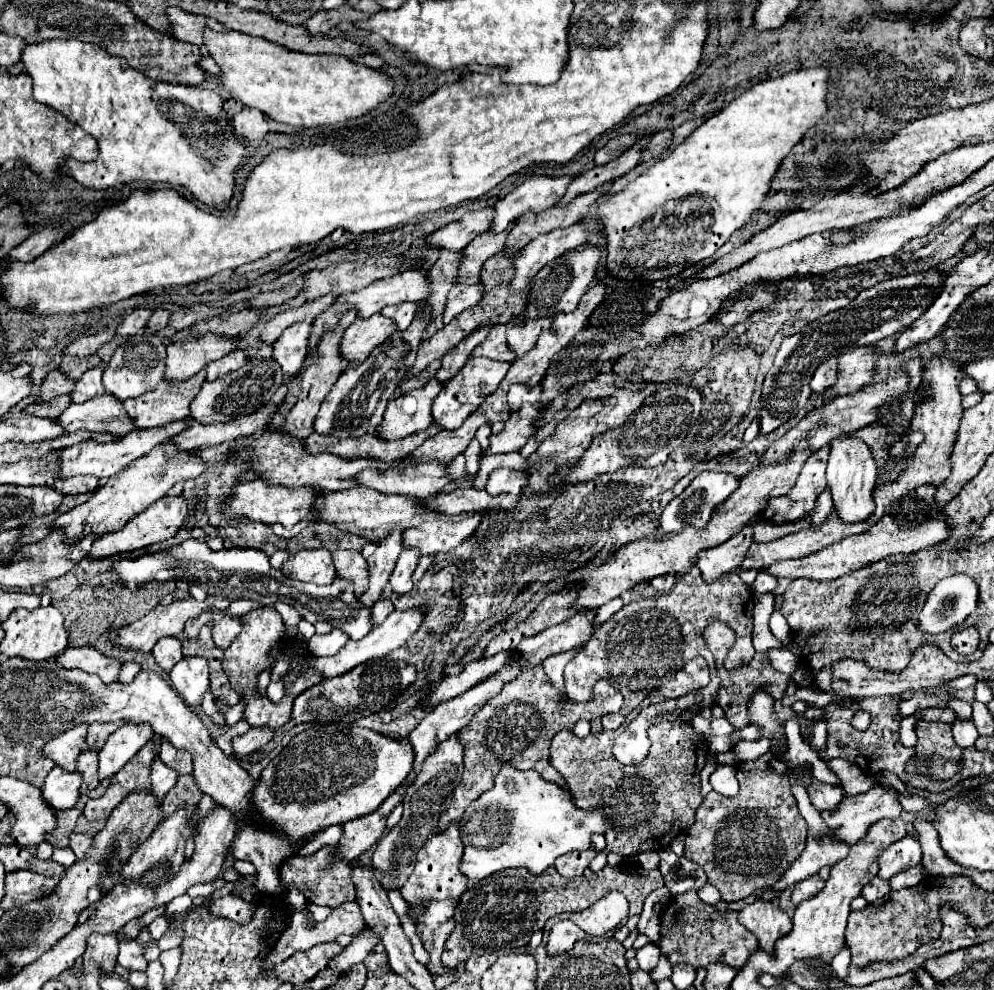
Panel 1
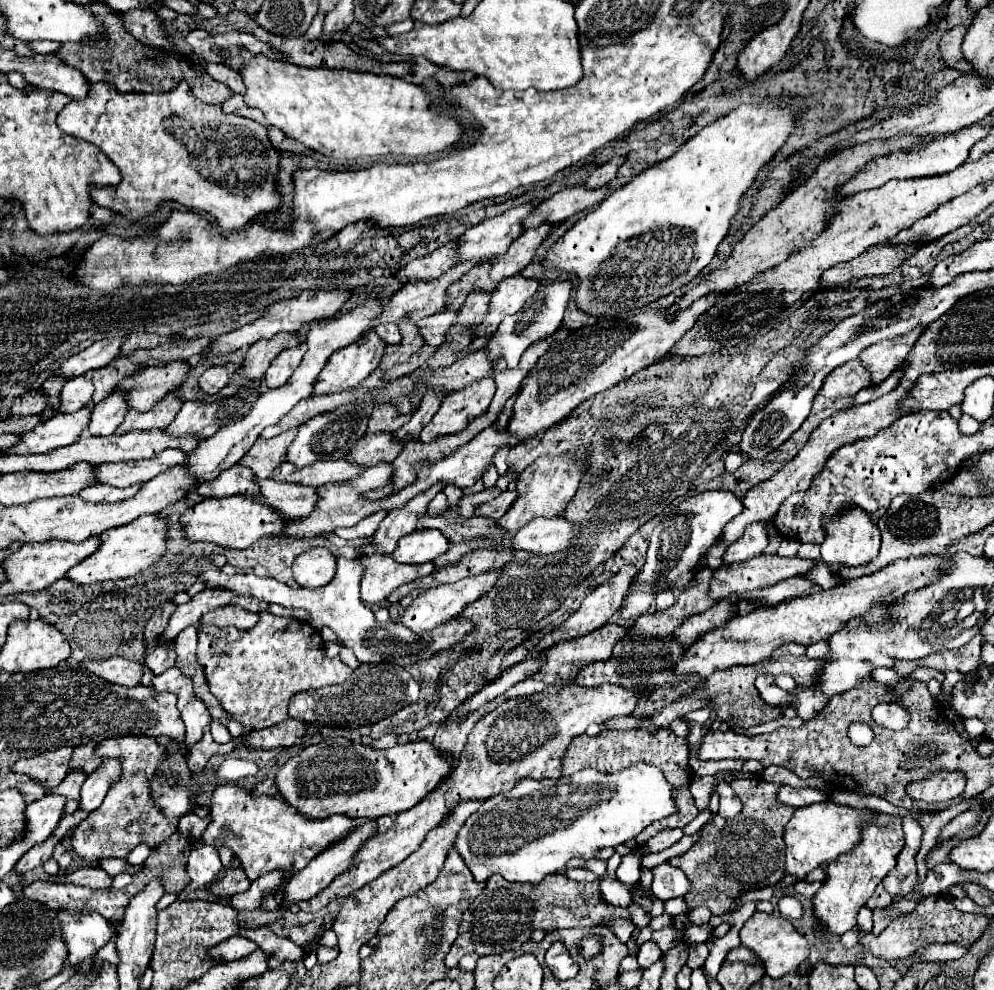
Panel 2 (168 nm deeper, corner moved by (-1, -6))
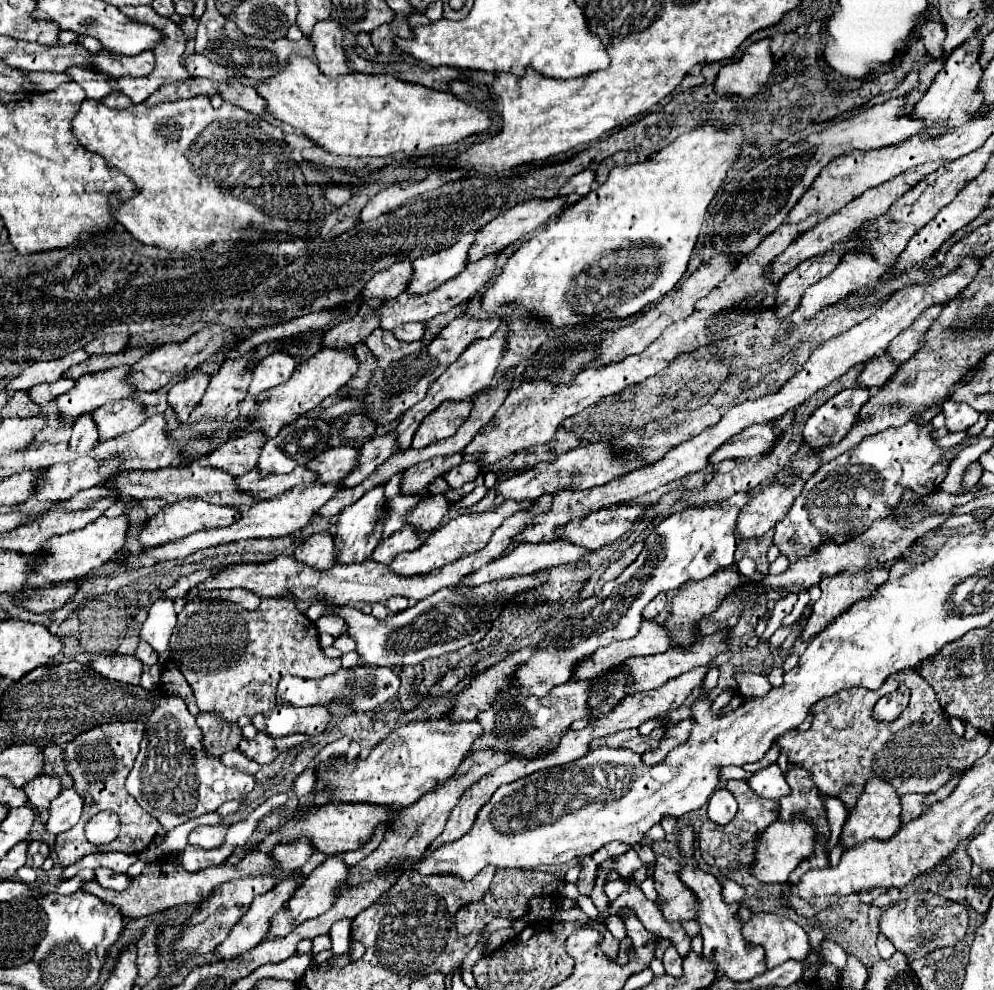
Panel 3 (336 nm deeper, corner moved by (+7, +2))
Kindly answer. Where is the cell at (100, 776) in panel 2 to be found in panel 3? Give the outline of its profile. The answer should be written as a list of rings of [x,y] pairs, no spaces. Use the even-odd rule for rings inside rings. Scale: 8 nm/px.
[[[74,788],[62,790],[60,796],[52,800],[46,830],[54,836],[70,830],[80,820],[82,806],[84,806],[84,798]]]

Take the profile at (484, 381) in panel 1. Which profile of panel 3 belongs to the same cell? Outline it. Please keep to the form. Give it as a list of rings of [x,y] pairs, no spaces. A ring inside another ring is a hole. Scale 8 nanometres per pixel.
[[[446,402],[440,406],[440,410],[434,410],[424,422],[420,424],[420,430],[416,432],[412,440],[412,448],[426,448],[432,442],[450,438],[456,434],[456,430],[464,424],[472,410],[470,402]]]

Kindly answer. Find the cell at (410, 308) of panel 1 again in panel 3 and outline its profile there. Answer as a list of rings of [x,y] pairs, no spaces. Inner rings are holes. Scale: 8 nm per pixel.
[[[456,318],[430,344],[424,342],[402,344],[394,338],[391,331],[376,328],[364,342],[372,352],[372,356],[378,358],[378,364],[376,364],[376,374],[372,374],[370,378],[370,388],[364,394],[362,414],[366,414],[372,422],[376,420],[394,422],[402,412],[406,412],[408,408],[412,408],[416,402],[424,398],[430,384],[466,350],[468,344],[480,338],[490,338],[498,326],[500,320]]]

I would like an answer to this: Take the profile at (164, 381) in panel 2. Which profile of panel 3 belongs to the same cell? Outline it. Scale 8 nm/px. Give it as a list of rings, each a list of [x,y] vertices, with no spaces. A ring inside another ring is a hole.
[[[122,366],[116,370],[80,376],[80,380],[76,380],[72,390],[56,398],[58,414],[64,420],[64,424],[76,422],[78,416],[88,414],[106,402],[132,398],[134,390],[126,382],[128,374],[130,374],[130,368]]]

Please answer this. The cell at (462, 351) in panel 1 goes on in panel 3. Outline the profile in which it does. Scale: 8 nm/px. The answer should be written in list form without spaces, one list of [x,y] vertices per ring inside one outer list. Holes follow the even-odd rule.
[[[390,432],[384,438],[372,438],[358,450],[358,464],[344,480],[340,480],[340,488],[350,488],[368,478],[376,466],[380,466],[386,458],[390,458],[396,450],[396,434]]]

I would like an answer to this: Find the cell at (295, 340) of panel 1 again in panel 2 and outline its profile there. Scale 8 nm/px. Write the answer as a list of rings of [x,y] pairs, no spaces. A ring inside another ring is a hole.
[[[300,344],[300,346],[294,346],[294,348],[282,350],[270,362],[270,368],[266,370],[266,386],[268,388],[278,388],[278,386],[286,384],[288,378],[292,376],[292,372],[298,368],[304,352],[306,352],[306,344]]]

